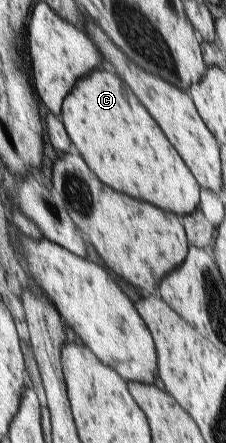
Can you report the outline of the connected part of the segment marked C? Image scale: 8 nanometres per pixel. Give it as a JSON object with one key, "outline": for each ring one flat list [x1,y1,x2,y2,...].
{"outline":[[100,68,90,71,87,77,80,77,63,100,60,115,72,150,87,157,87,165,95,169,95,177,99,177,99,181,103,181,104,185,120,194,171,212,179,218,196,211,197,201,200,201,197,199,197,181,159,126,117,74]]}

